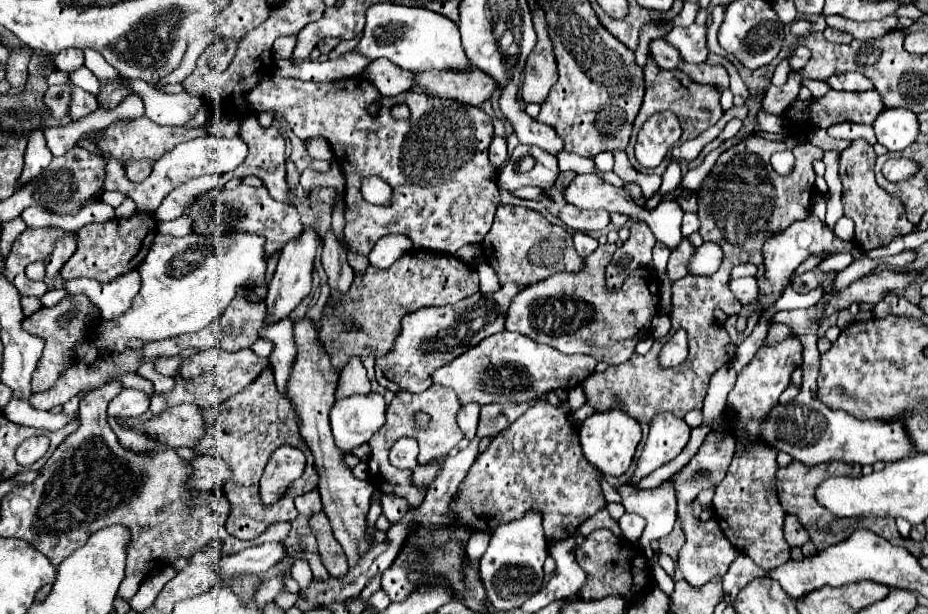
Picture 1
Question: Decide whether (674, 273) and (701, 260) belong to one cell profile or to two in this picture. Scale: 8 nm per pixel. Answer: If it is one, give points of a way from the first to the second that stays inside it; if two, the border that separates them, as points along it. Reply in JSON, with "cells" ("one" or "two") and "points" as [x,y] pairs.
{"cells":"two","points":[[688,275],[688,261],[691,259],[691,256],[693,256],[696,249]]}

